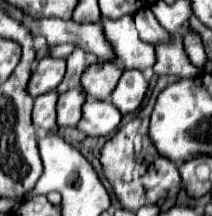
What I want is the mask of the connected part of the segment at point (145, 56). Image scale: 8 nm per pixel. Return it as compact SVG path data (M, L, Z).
M101 16L101 24L103 34L115 52L115 58L121 60L125 68L137 68L143 72L151 70L155 62L155 48L139 38L131 16L117 20Z

